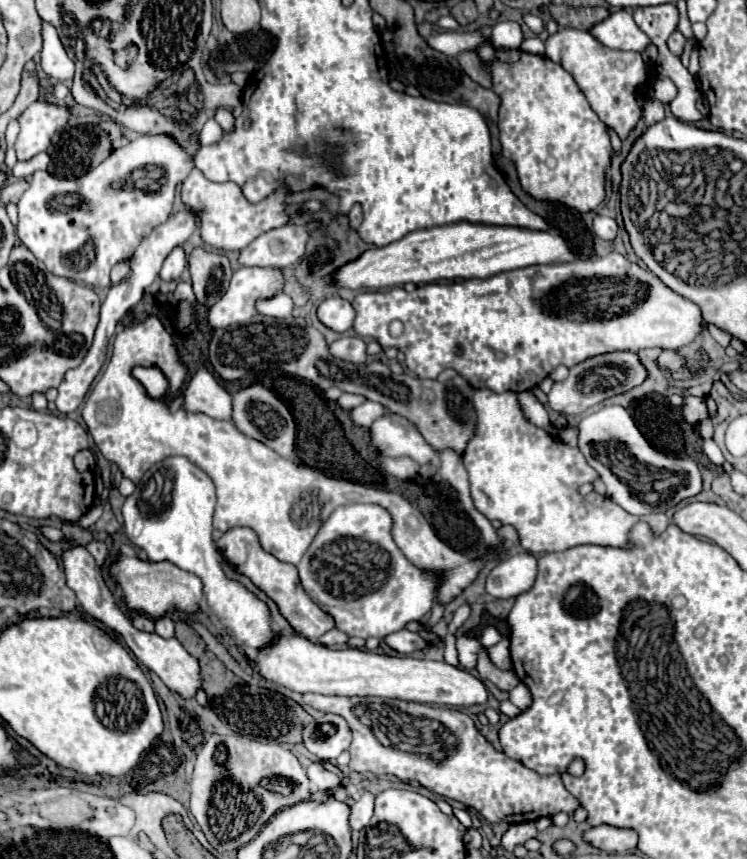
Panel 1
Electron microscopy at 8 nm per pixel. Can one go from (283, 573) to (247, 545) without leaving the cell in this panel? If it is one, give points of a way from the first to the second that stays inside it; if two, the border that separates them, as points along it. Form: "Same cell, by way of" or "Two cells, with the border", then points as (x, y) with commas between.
Same cell, by way of (265, 560)

